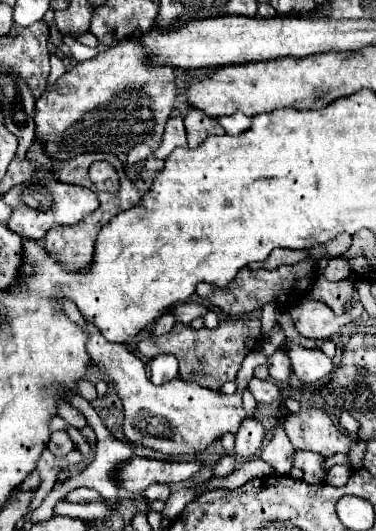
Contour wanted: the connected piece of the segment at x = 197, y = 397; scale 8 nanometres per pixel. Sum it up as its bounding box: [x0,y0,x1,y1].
[62,301,248,455]

